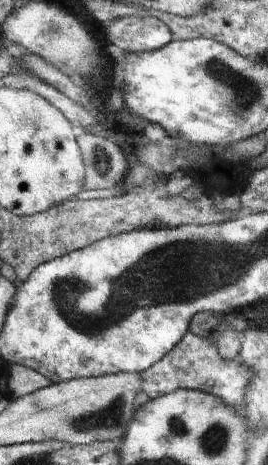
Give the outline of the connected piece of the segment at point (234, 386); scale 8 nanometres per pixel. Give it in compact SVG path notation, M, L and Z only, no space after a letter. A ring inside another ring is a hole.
M187 332L156 364L141 373L143 386L151 399L161 397L178 389L190 389L210 393L222 399L229 407L241 411L246 409L244 391L251 374L239 357L226 360L216 348L213 337L204 338Z

